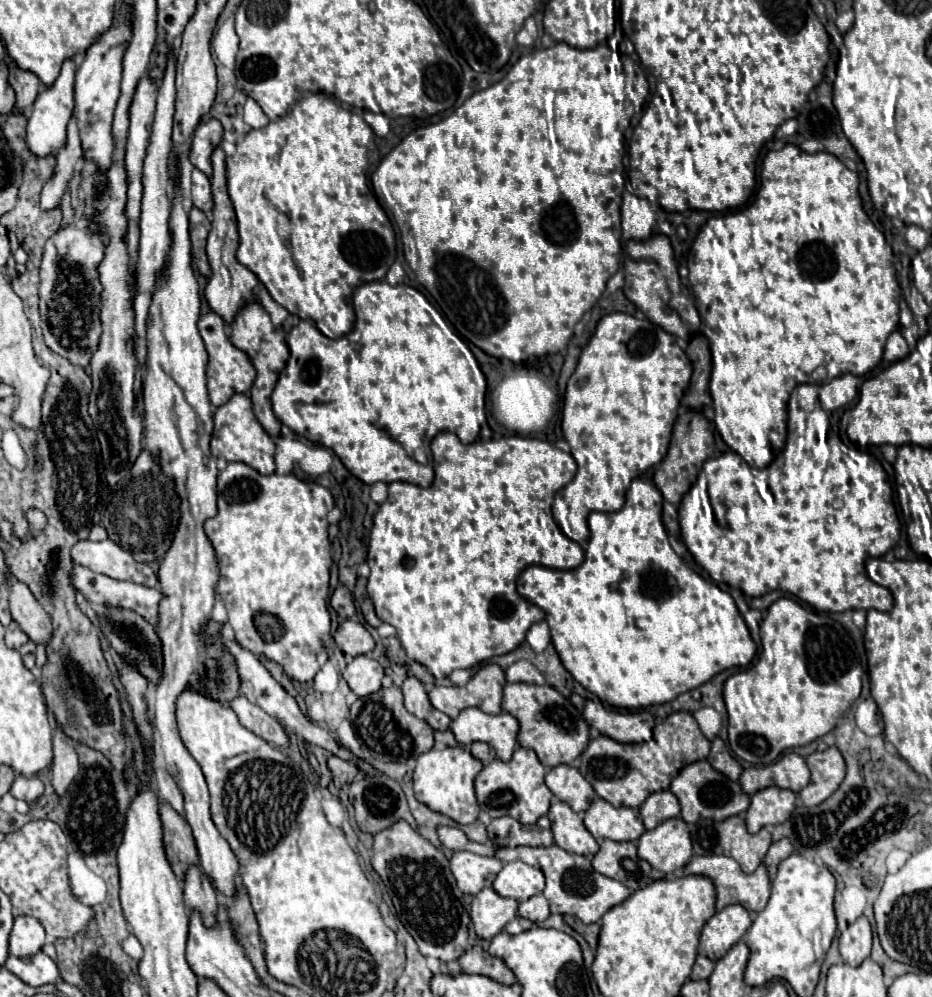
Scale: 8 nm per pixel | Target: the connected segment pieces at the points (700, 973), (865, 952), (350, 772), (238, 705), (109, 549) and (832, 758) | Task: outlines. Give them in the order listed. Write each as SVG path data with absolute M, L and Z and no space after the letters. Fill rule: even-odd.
M698 956L696 958L696 964L692 968L692 974L690 974L690 980L708 980L710 974L714 970L714 962L708 960L706 956Z
M860 916L838 938L840 956L850 966L860 966L872 950L872 928L866 916Z
M330 756L330 758L328 758L328 768L330 768L332 778L334 778L334 784L336 784L338 788L342 788L344 784L352 782L354 776L358 774L358 768L356 768L352 762L342 760L342 758L338 758L338 756Z
M242 694L236 696L234 700L230 700L230 706L238 714L240 722L248 730L252 730L260 738L264 738L266 742L270 742L274 746L288 746L290 744L284 728L280 724L276 724L276 720L272 720L272 716L268 716L260 706L250 704Z
M78 540L72 546L72 562L86 566L94 572L106 574L116 580L130 580L144 586L156 586L158 578L148 564L140 564L128 556L118 544L112 540L92 542L92 540Z
M834 746L824 752L810 754L806 758L806 764L812 772L812 780L798 792L798 796L806 806L818 806L842 784L846 776L846 764L840 750Z

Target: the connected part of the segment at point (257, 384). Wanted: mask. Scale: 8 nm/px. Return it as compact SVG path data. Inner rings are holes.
M252 302L248 306L242 308L242 312L234 318L234 322L230 324L230 342L248 354L250 362L254 364L258 376L254 380L254 386L250 390L250 400L254 404L254 412L256 412L256 418L260 420L262 428L270 434L270 436L280 436L280 422L278 418L274 416L272 412L272 402L270 402L270 396L272 396L272 390L276 386L276 380L278 380L278 374L280 370L286 366L286 360L290 356L290 350L288 350L288 344L286 344L286 336L282 334L282 330L278 330L272 322L270 322L270 316L268 312L264 310L264 306L260 302Z

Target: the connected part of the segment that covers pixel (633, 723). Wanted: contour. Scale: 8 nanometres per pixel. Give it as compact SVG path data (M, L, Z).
M598 698L586 702L584 720L588 722L588 726L594 726L600 734L622 744L648 742L652 738L652 728L654 728L654 716L650 712L606 710Z

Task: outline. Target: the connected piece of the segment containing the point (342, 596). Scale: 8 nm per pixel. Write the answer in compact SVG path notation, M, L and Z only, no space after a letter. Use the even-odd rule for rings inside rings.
M338 586L330 598L330 604L332 608L342 616L342 618L352 618L356 608L354 608L354 600L352 600L352 594L346 586Z

